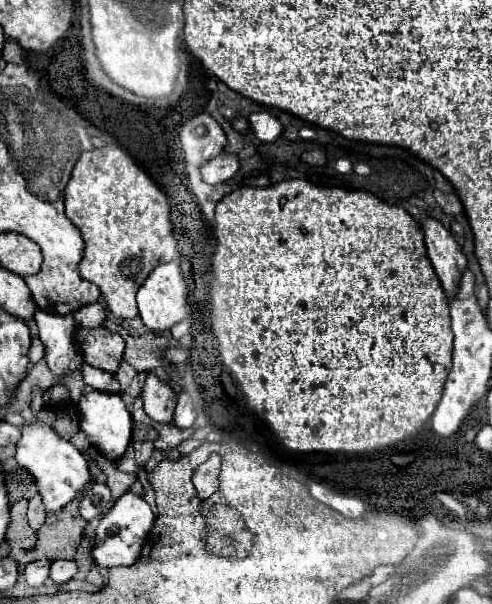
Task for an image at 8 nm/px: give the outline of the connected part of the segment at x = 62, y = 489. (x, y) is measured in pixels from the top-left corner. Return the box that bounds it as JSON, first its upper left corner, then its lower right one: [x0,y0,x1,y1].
[16,418,86,512]

